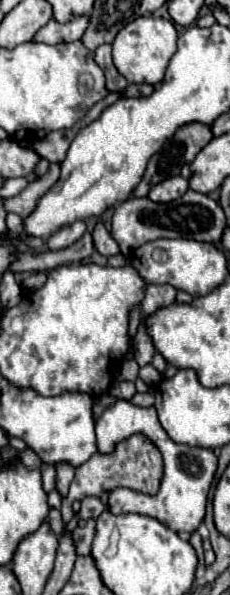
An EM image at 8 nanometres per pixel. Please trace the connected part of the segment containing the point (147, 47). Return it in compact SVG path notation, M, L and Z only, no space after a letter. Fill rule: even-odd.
M137 17L125 25L113 41L113 63L129 83L157 85L163 81L169 59L177 51L177 29L173 21L161 17Z

